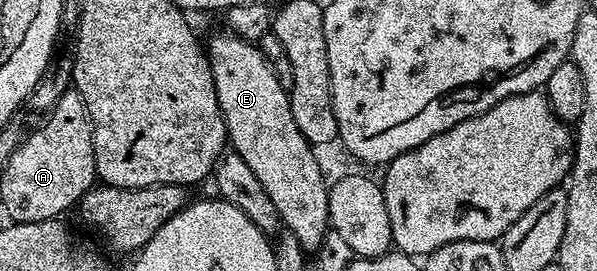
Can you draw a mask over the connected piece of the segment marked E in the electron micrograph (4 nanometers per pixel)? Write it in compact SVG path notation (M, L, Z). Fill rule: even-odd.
M224 34L215 36L210 43L207 43L207 54L215 81L219 109L225 119L228 142L232 150L237 151L239 157L243 157L243 161L247 161L251 173L259 177L259 185L267 189L267 197L271 197L284 230L295 233L295 237L299 237L299 245L304 247L306 252L316 252L321 246L326 231L330 230L328 213L330 188L320 173L319 166L316 165L311 144L303 137L303 133L299 133L299 125L295 125L295 117L291 117L289 92L283 85L279 85L263 53L254 44L235 34Z

